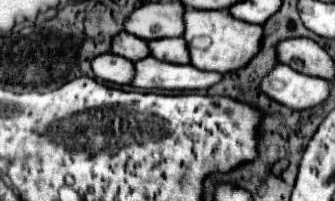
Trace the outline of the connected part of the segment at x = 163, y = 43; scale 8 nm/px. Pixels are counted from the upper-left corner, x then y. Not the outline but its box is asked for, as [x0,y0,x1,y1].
[147,37,189,63]

